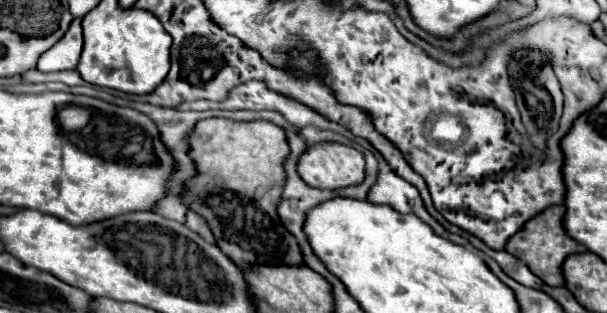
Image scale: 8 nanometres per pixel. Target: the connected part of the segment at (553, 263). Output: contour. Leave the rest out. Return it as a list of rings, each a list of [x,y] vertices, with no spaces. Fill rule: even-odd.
[[[550,206],[546,210],[542,210],[536,220],[530,218],[520,232],[516,232],[514,236],[510,236],[510,240],[506,242],[506,252],[510,252],[512,256],[516,256],[518,260],[522,260],[544,284],[548,286],[564,286],[562,282],[562,262],[566,256],[576,254],[576,252],[586,252],[586,248],[572,240],[564,226],[562,226],[562,218],[564,218],[564,206]]]

